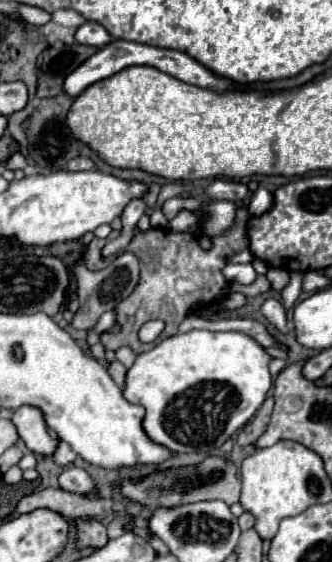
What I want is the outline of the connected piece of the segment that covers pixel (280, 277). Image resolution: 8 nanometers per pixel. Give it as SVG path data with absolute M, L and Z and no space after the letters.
M270 268L266 276L270 280L272 290L276 290L276 292L280 292L288 284L288 278L290 278L290 274L286 270L280 270L280 268Z

